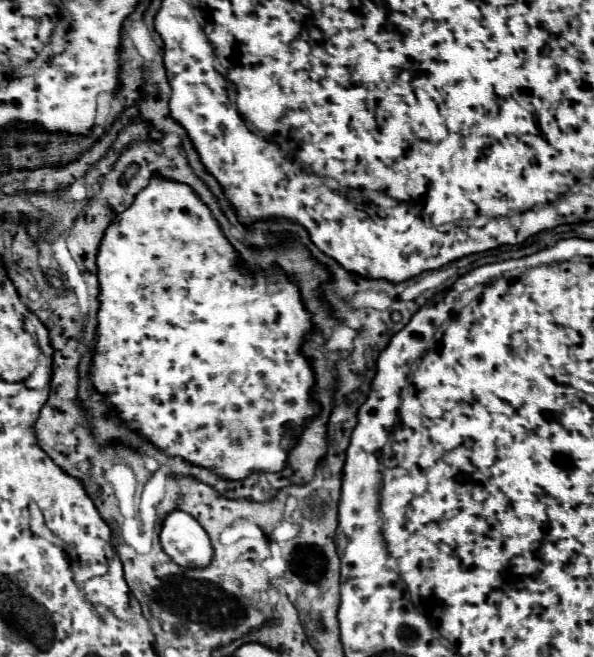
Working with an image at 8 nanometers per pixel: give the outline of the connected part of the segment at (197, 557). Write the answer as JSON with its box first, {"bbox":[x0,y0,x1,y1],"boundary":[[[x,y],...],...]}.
{"bbox":[160,511,212,567],"boundary":[[[170,511],[160,529],[162,549],[182,567],[208,565],[212,557],[212,545],[200,523],[188,513]]]}

